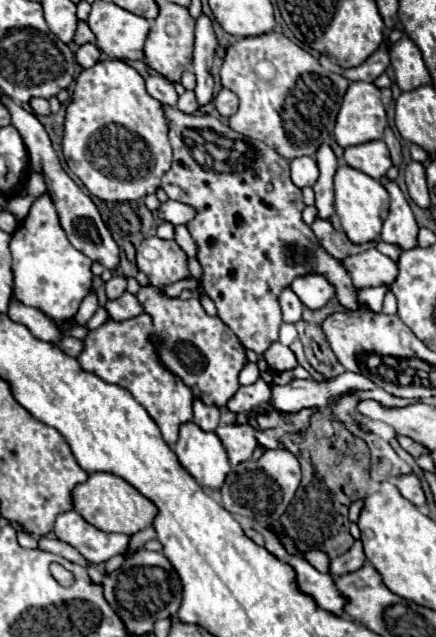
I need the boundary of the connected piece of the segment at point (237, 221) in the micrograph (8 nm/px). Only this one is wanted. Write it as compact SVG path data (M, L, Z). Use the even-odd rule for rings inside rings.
M167 107L167 109L165 109L165 115L167 115L167 119L169 119L169 141L171 141L171 147L173 147L173 165L171 165L171 169L163 175L161 187L163 187L163 191L167 193L169 199L175 199L175 201L179 201L179 203L191 205L191 207L195 209L195 219L187 223L187 229L189 229L189 233L191 233L193 241L197 243L197 261L199 261L201 267L203 267L201 287L203 287L205 293L215 301L221 321L239 337L239 341L241 341L247 349L255 351L257 355L263 355L263 353L269 349L269 345L277 341L277 337L279 337L279 327L281 327L281 307L279 307L277 297L279 297L279 293L281 293L287 285L291 285L291 281L293 281L297 275L307 275L307 273L329 275L329 281L335 285L337 297L339 297L339 301L343 303L343 307L345 307L345 309L363 309L361 303L357 303L357 299L353 299L353 291L355 291L355 289L353 289L353 285L351 285L349 273L345 271L345 267L341 267L341 261L333 259L333 257L317 243L317 239L315 239L315 235L313 235L313 231L311 231L311 227L303 223L301 211L305 209L305 203L303 203L301 189L295 187L293 181L291 181L291 177L289 177L289 161L287 161L287 159L283 159L275 149L271 149L271 147L265 145L263 141L249 139L249 137L245 137L245 135L241 135L241 133L235 133L235 131L229 129L225 123L221 123L217 117L201 115L201 113L199 113L199 115L185 115L185 113L181 113L181 111L173 109L173 107ZM191 149L201 149L201 153L205 155L205 169L193 159Z

